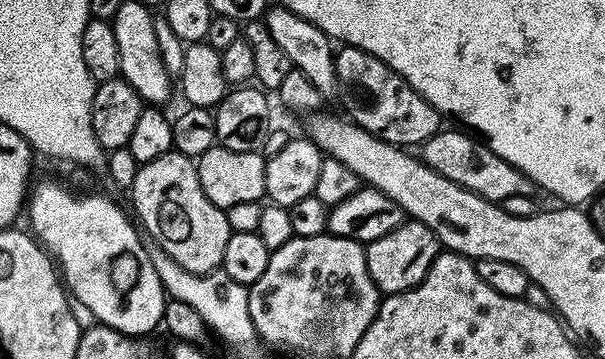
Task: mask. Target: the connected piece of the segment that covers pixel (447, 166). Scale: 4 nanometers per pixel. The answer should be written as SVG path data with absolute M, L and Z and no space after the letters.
M448 129L438 131L420 148L420 158L428 167L435 169L455 185L465 187L471 193L498 205L507 197L534 194L535 185L519 168L503 161L503 157L496 155L484 142L473 143L474 136L464 130L461 131Z

